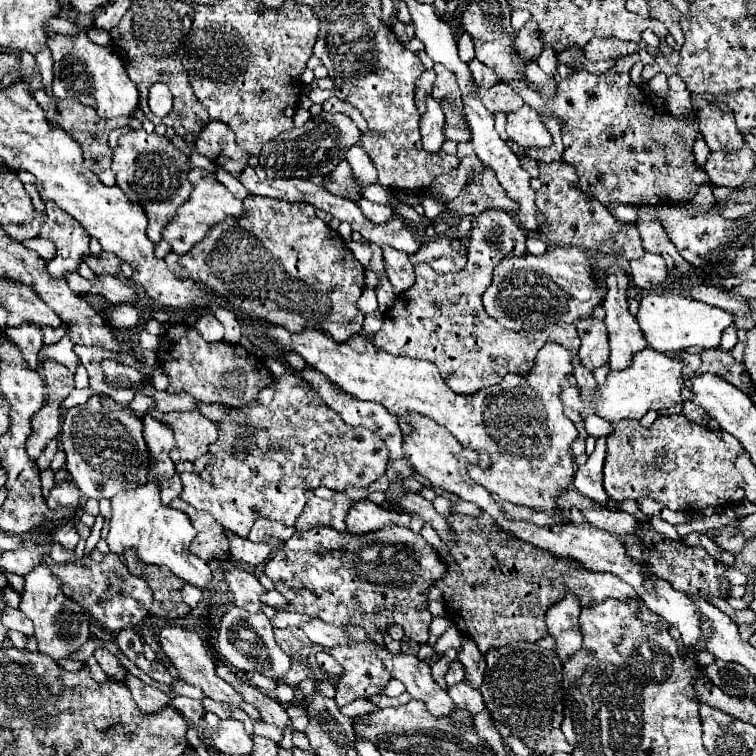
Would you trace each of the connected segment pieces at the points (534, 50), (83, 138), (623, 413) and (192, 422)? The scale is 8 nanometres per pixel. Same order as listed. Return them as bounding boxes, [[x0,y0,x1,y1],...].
[[513,20,543,61],[33,91,131,185],[593,349,685,421],[149,407,219,461]]

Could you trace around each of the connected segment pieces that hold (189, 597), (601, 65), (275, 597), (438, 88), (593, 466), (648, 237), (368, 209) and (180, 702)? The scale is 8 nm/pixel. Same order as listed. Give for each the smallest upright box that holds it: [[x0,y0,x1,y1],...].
[[181,585,203,607],[581,59,615,75],[263,589,287,609],[433,67,459,101],[573,437,609,505],[637,207,677,257],[357,199,393,223],[171,697,205,723]]

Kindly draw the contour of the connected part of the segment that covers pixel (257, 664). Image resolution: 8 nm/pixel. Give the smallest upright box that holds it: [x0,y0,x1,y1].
[217,605,293,705]

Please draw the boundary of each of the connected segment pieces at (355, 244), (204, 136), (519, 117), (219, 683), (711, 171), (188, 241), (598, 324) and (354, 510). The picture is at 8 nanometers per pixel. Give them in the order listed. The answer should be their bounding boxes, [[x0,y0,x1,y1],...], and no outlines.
[[347,241,371,265],[197,121,249,177],[507,105,553,149],[157,625,259,721],[705,147,755,187],[163,169,243,255],[577,317,609,371],[345,499,411,535]]

